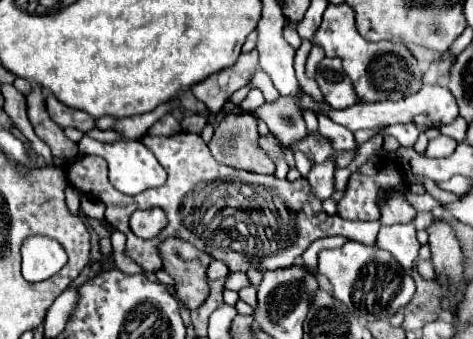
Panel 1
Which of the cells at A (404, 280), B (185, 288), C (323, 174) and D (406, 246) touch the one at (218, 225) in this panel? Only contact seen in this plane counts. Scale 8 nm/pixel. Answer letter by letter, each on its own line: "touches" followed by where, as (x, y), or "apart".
A: touches (362, 243)
B: touches (179, 238)
C: touches (309, 192)
D: touches (377, 235)

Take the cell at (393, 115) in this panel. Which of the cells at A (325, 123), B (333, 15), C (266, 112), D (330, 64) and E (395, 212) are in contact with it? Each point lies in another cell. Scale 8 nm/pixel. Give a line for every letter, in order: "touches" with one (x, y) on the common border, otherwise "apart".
A: touches (335, 121)
B: touches (391, 99)
C: touches (299, 104)
D: touches (341, 108)
E: apart

